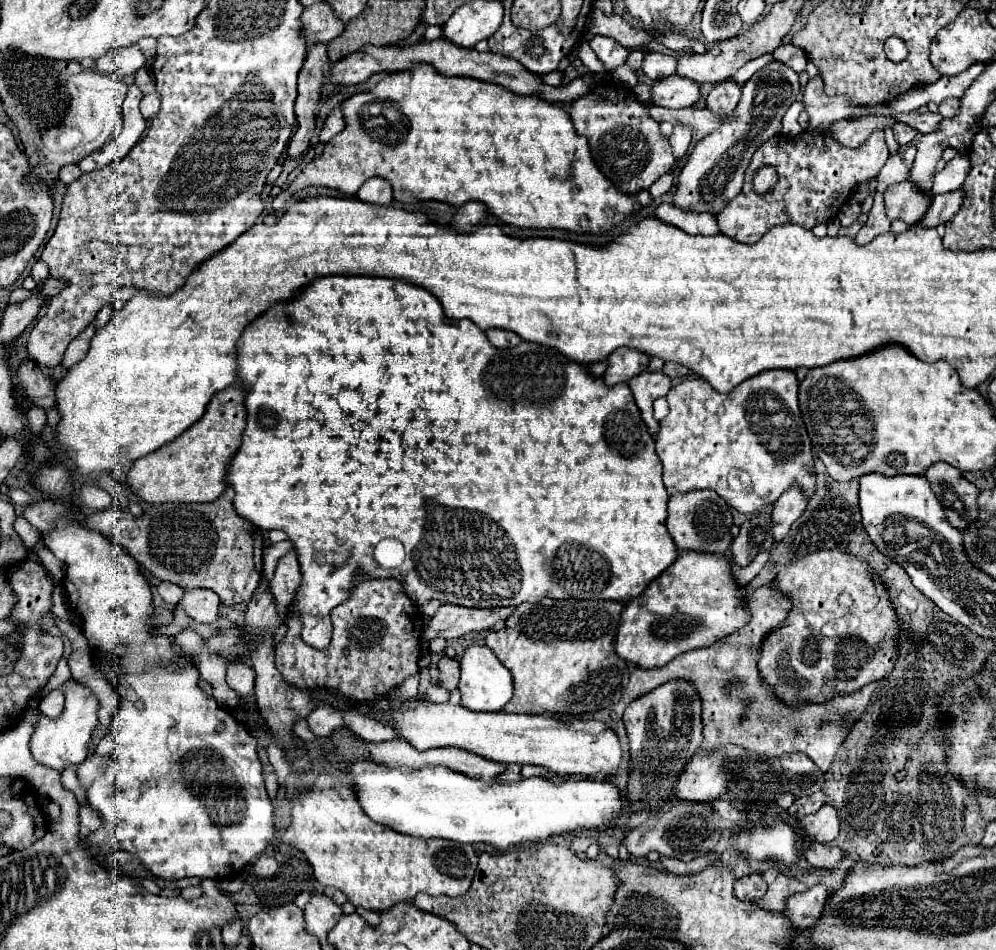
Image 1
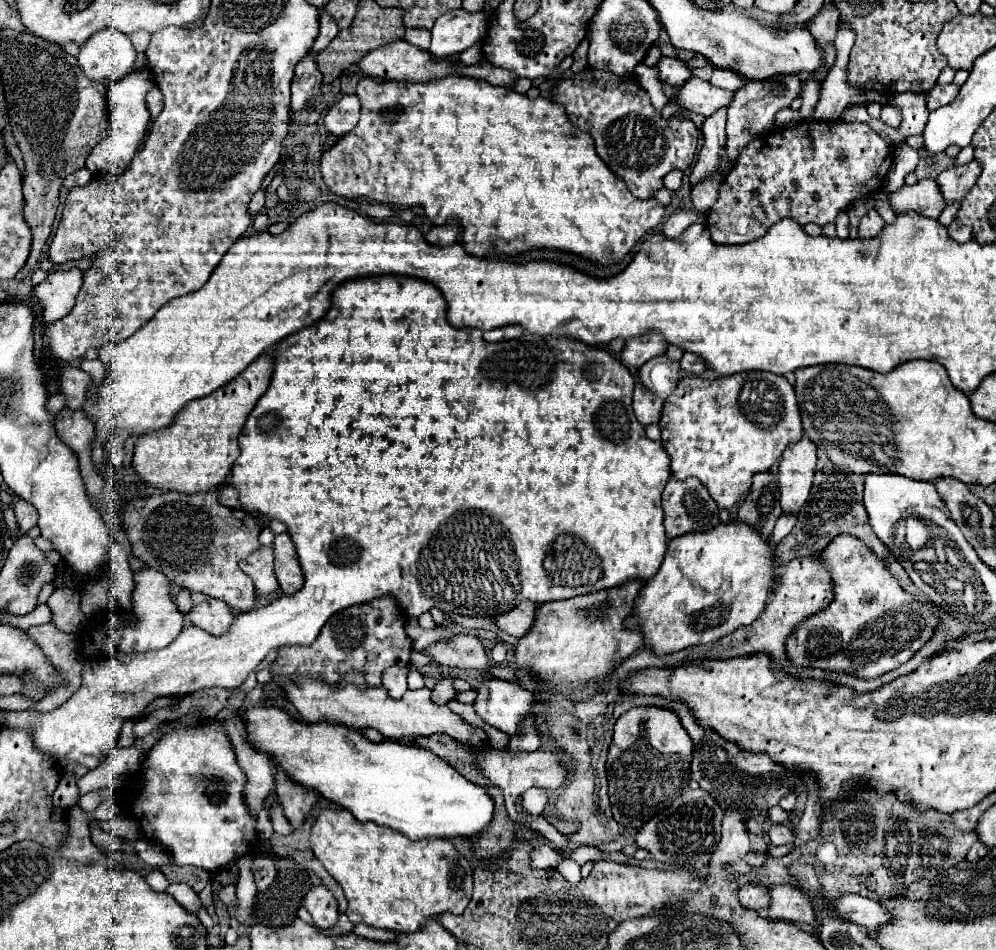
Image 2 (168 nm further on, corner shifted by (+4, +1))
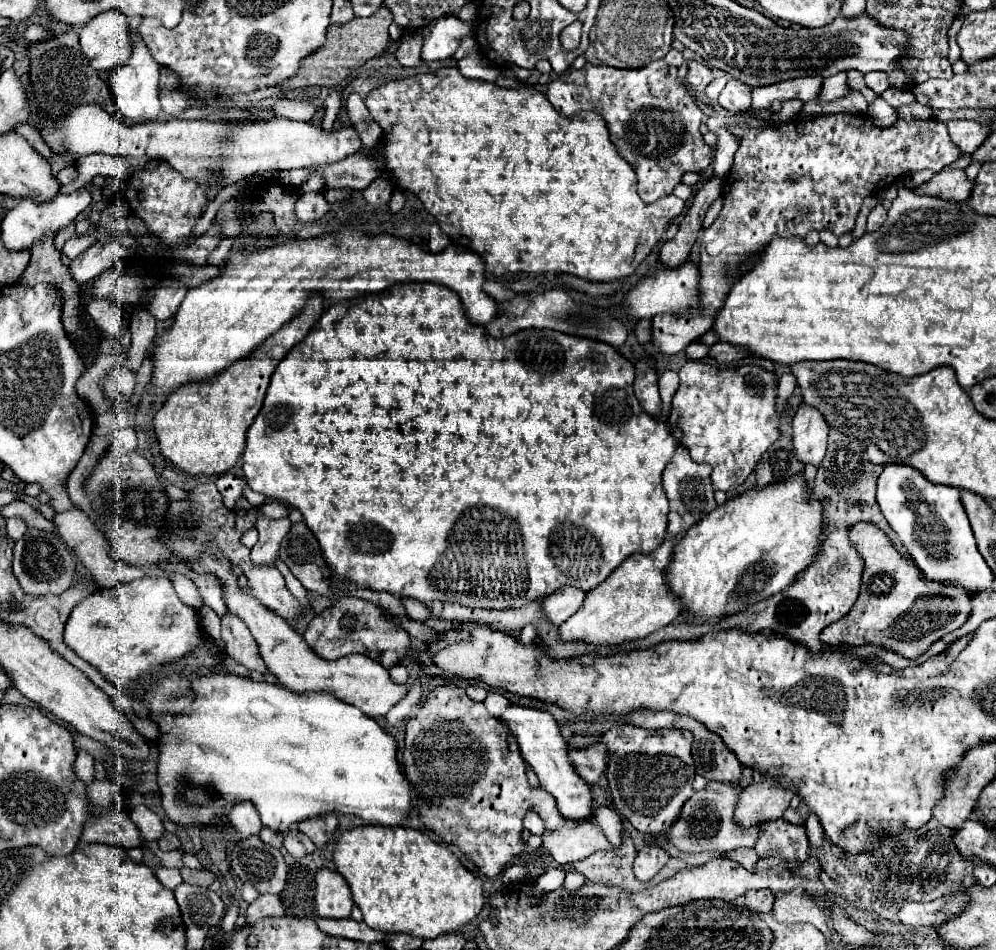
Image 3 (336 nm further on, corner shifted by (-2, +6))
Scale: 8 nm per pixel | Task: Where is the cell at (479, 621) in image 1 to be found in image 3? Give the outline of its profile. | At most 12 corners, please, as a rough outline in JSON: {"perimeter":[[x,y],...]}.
{"perimeter":[[560,587],[542,599],[554,625],[562,625],[582,607],[586,591]]}

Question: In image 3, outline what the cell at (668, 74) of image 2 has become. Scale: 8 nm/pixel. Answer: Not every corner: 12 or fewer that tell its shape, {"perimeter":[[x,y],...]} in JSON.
{"perimeter":[[688,61],[686,87],[700,93],[714,81],[712,71]]}

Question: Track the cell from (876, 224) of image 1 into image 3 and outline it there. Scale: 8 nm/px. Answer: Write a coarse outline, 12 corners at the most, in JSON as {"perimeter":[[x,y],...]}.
{"perimeter":[[876,205],[868,215],[868,233],[886,221],[886,209]]}

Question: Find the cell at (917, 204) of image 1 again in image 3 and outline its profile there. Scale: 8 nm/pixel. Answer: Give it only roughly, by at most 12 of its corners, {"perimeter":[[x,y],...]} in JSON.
{"perimeter":[[942,169],[918,195],[966,201],[974,189],[964,169]]}

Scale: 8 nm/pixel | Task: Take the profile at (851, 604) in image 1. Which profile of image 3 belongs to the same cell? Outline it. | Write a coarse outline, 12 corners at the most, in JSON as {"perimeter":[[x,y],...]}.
{"perimeter":[[874,523],[828,647],[874,643],[916,659],[968,621],[972,593],[922,577]]}

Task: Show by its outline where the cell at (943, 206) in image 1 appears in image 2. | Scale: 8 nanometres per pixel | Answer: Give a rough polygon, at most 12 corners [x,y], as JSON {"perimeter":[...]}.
{"perimeter":[[980,164],[944,170],[936,182],[946,204],[962,200],[972,190]]}

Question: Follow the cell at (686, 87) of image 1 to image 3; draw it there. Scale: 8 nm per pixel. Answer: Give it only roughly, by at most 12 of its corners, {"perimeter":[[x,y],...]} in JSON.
{"perimeter":[[730,79],[720,107],[738,113],[750,109],[750,87]]}

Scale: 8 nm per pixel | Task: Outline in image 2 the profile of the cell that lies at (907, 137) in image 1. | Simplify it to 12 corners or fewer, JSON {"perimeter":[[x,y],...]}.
{"perimeter":[[882,106],[880,120],[890,128],[898,128],[902,122],[900,108]]}

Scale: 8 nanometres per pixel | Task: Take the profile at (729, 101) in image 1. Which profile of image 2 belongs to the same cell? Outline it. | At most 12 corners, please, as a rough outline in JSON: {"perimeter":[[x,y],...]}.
{"perimeter":[[716,110],[702,126],[702,148],[690,182],[710,176],[726,144],[726,110]]}

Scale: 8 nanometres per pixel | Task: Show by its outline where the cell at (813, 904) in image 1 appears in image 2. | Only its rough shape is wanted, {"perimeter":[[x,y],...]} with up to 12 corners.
{"perimeter":[[832,896],[844,918],[874,932],[890,914],[878,900]]}

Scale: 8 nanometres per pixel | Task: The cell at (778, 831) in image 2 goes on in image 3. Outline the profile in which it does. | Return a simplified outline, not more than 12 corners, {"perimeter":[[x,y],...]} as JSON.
{"perimeter":[[710,781],[684,805],[668,841],[682,853],[754,847],[736,825],[742,785]]}

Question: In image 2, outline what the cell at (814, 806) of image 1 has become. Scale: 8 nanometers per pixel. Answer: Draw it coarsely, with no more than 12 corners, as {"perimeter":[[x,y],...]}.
{"perimeter":[[780,806],[768,812],[774,824],[792,820],[792,812],[784,812]]}

